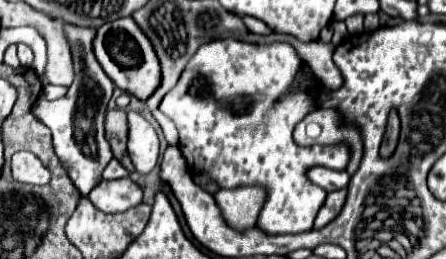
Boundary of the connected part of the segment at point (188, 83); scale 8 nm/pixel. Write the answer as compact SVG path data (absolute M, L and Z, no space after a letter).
M210 40L186 64L176 86L162 98L160 110L180 132L180 150L192 172L208 172L220 188L266 186L268 198L258 226L268 234L298 234L312 230L326 190L312 184L306 172L314 166L344 170L346 146L298 146L292 132L316 108L320 90L282 98L294 82L300 58L290 44L246 44L240 40Z

